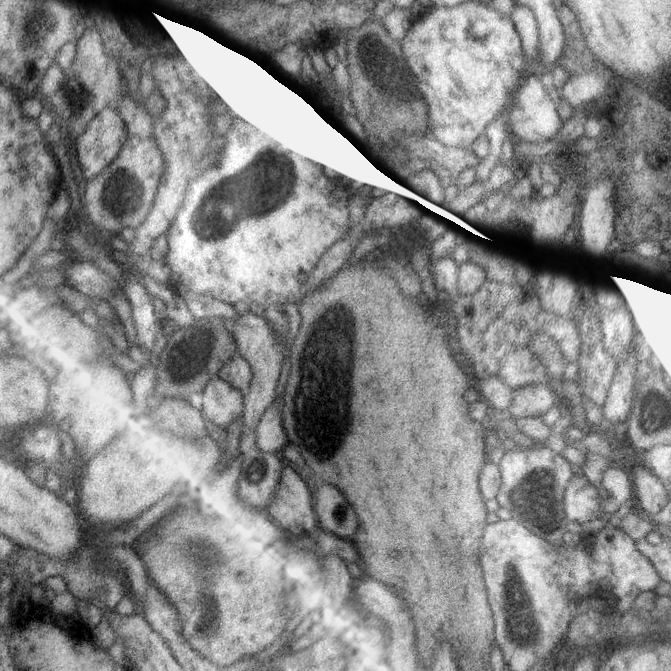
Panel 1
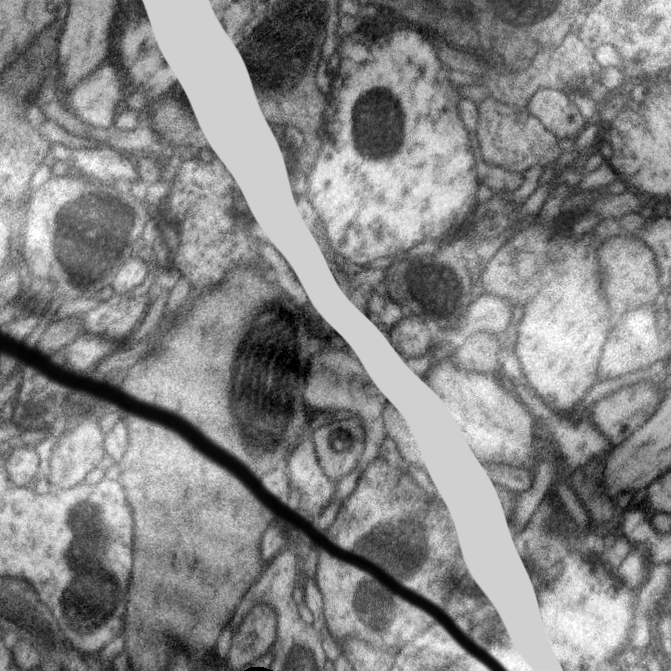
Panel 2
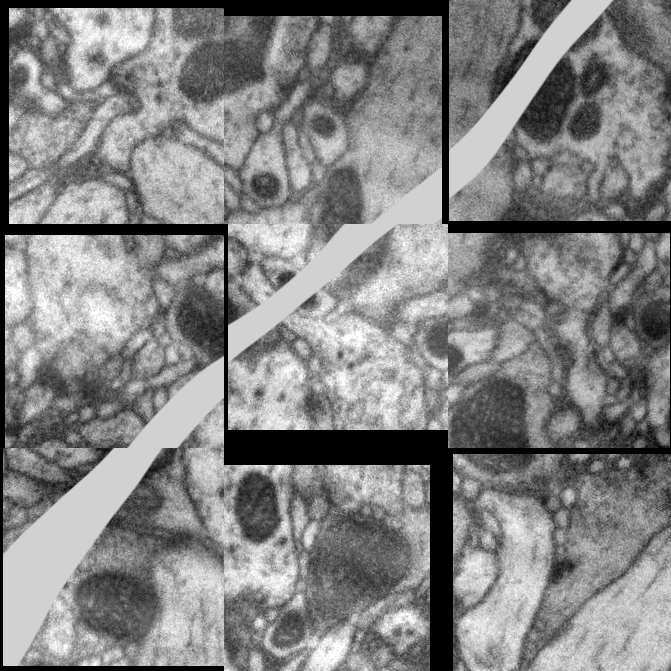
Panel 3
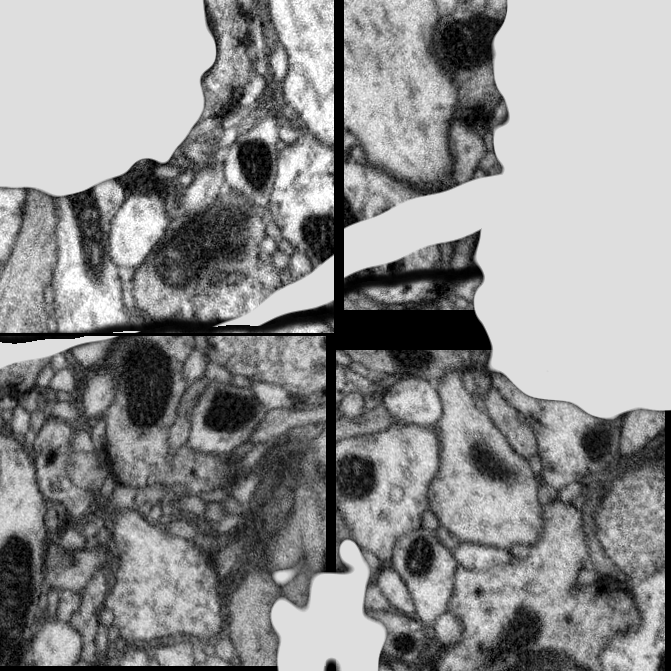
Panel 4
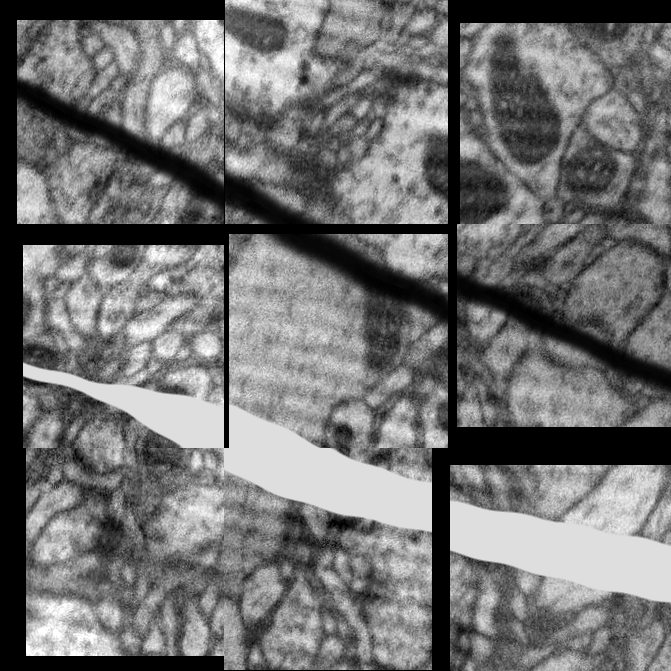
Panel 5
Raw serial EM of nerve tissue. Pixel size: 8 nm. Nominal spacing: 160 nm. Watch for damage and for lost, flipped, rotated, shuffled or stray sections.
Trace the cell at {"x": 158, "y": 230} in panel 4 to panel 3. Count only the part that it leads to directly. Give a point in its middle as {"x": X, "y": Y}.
{"x": 476, "y": 570}

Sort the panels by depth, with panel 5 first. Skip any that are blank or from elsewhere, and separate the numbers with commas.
5, 1, 2, 3, 4

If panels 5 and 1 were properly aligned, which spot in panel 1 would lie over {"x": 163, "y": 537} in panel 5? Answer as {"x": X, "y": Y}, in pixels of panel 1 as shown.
{"x": 544, "y": 572}

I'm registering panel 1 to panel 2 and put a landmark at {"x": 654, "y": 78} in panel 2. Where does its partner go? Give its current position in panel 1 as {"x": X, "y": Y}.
{"x": 3, "y": 92}

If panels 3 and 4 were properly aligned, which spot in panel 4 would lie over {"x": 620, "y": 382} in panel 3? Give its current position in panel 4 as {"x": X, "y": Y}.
{"x": 50, "y": 479}

